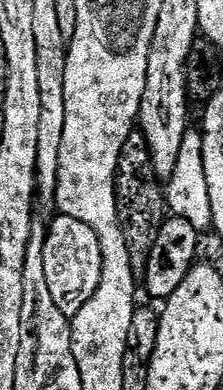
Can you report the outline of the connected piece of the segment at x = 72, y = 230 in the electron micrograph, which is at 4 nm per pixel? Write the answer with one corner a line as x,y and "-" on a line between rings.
68,214
55,216
47,226
47,238
44,241
45,281
53,303
68,316
76,314
91,296
100,293
99,284
103,280
103,246
99,243
99,238
100,231
89,228
89,224
85,224
82,218
74,218

